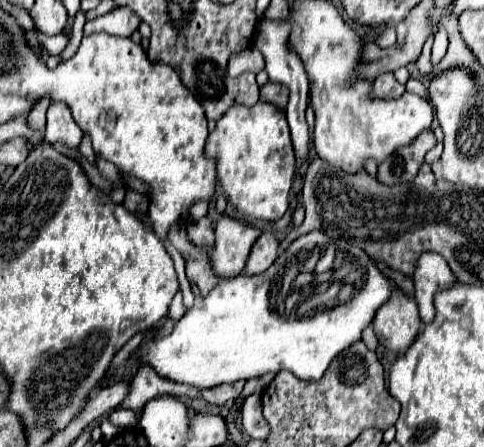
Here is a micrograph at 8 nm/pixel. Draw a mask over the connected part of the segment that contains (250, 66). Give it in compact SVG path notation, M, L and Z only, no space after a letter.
M254 46L230 56L230 68L234 68L236 74L240 74L240 72L258 72L262 66L264 66L264 58Z

